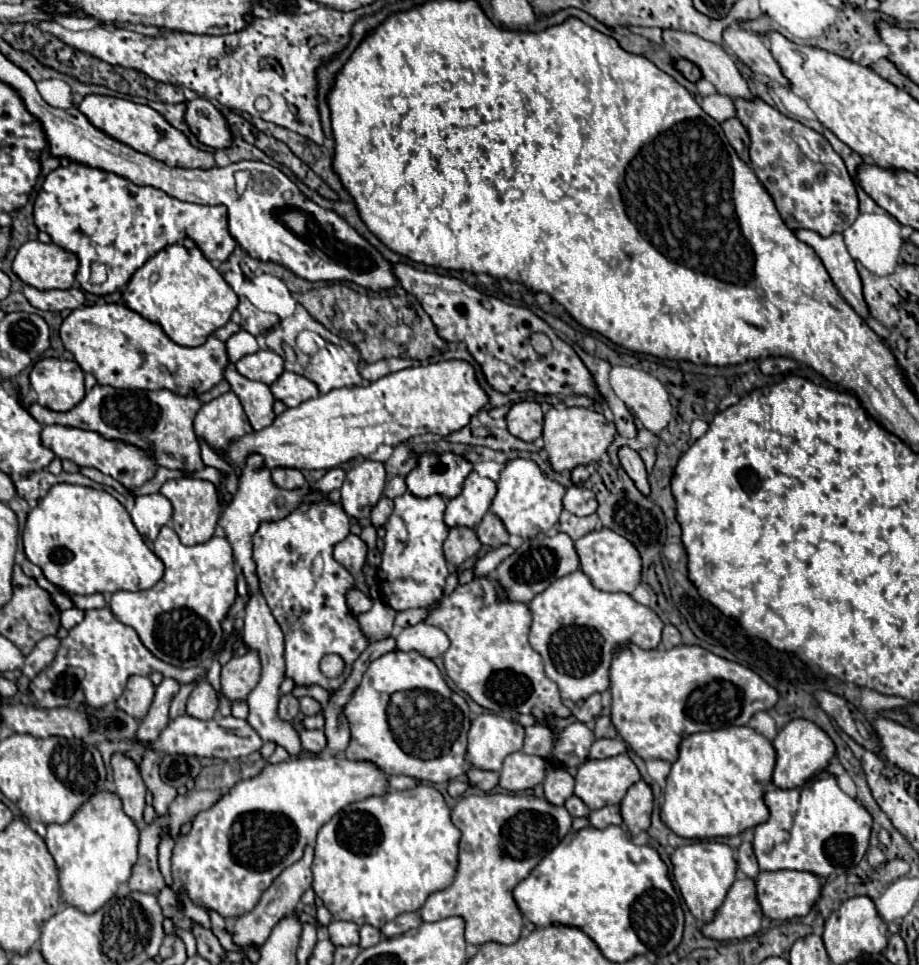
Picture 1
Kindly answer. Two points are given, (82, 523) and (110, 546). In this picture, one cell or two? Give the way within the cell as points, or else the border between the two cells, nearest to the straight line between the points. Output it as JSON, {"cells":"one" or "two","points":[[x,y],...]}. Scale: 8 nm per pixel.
{"cells":"one","points":[[97,533]]}

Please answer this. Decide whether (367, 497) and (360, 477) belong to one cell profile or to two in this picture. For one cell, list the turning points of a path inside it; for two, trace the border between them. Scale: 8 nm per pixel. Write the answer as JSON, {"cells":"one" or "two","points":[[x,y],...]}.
{"cells":"one","points":[[363,487]]}

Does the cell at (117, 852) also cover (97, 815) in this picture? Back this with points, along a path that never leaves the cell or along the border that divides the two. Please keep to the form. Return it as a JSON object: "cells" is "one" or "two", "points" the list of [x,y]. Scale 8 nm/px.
{"cells":"one","points":[[108,833]]}

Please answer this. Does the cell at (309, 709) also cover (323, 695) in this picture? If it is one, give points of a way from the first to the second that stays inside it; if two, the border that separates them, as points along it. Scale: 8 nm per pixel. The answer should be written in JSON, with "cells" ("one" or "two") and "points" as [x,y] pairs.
{"cells":"two","points":[[302,695],[314,698],[314,700],[317,700],[323,707]]}

